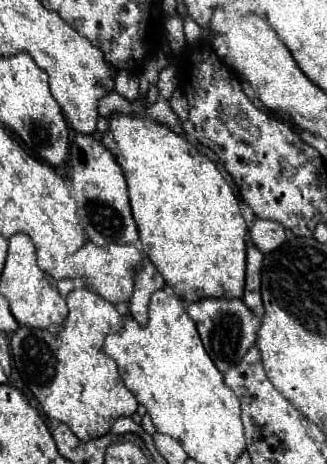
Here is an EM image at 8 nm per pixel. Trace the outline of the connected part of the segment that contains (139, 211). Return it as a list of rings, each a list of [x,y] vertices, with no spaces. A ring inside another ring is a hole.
[[[111,114],[109,130],[103,132],[101,144],[113,154],[125,174],[143,252],[163,274],[165,284],[185,302],[211,296],[241,298],[245,284],[245,236],[248,236],[248,227],[241,216],[239,199],[235,198],[215,162],[191,148],[183,136],[175,134],[167,126],[157,124],[151,118],[131,114]]]

